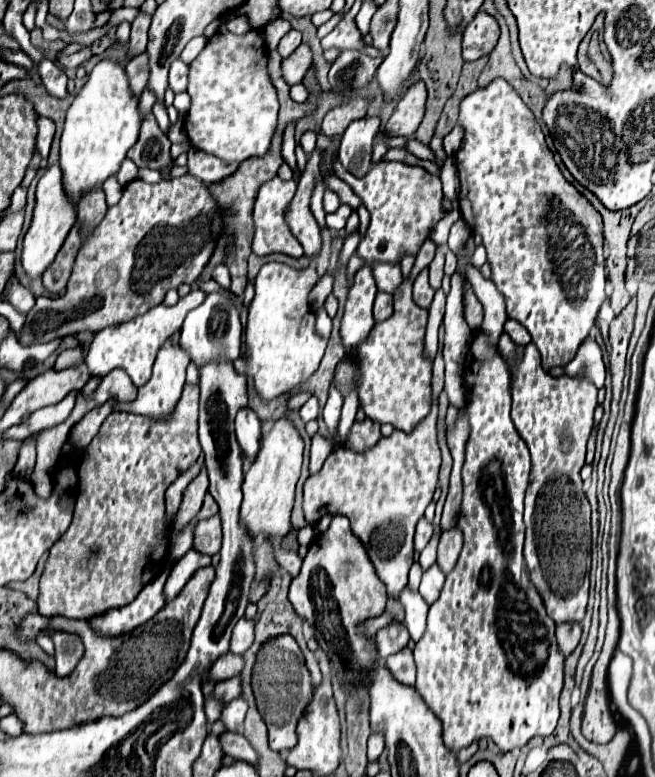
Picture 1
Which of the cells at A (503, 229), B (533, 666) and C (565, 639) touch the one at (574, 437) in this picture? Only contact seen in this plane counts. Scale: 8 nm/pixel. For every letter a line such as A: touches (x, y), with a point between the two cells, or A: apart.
A: touches (538, 356)
B: touches (511, 417)
C: touches (568, 621)

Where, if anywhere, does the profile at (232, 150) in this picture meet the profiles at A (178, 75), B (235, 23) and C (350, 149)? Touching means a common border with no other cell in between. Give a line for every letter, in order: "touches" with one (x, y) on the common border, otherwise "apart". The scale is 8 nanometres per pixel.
A: touches (188, 77)
B: touches (233, 32)
C: apart

